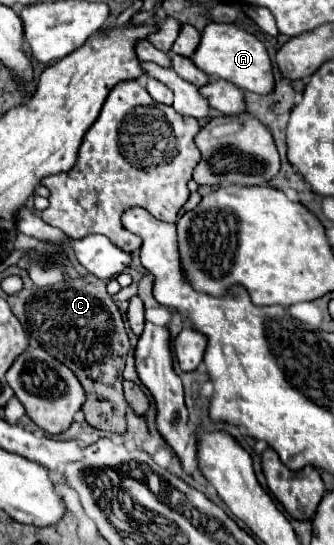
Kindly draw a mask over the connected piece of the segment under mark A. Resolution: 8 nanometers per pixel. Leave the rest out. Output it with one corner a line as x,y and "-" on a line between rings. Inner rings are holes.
217,22
207,24
191,60
209,76
227,80
243,90
251,90
255,94
273,92
275,86
273,64
269,60
265,46
253,34
245,32
243,28
237,28
235,24
217,24

